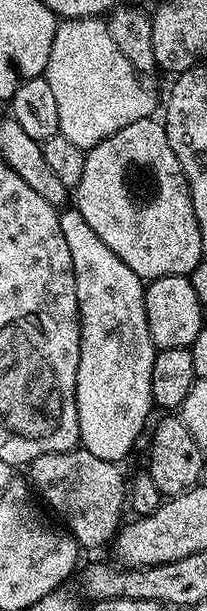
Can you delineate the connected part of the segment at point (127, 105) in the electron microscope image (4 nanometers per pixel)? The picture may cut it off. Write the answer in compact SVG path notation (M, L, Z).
M101 18L62 19L58 23L44 78L51 86L55 106L59 106L60 135L86 150L131 122L150 119L159 108L159 100L141 85L142 77L111 42L109 25Z

